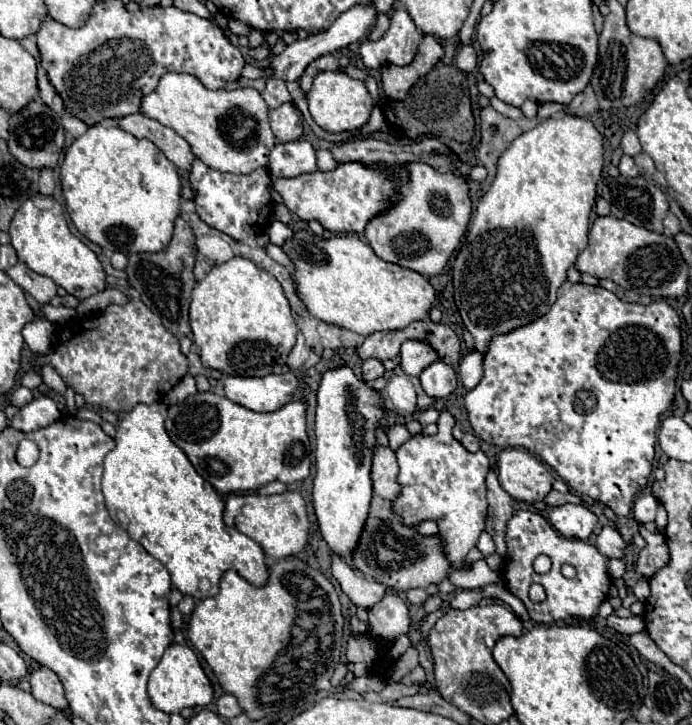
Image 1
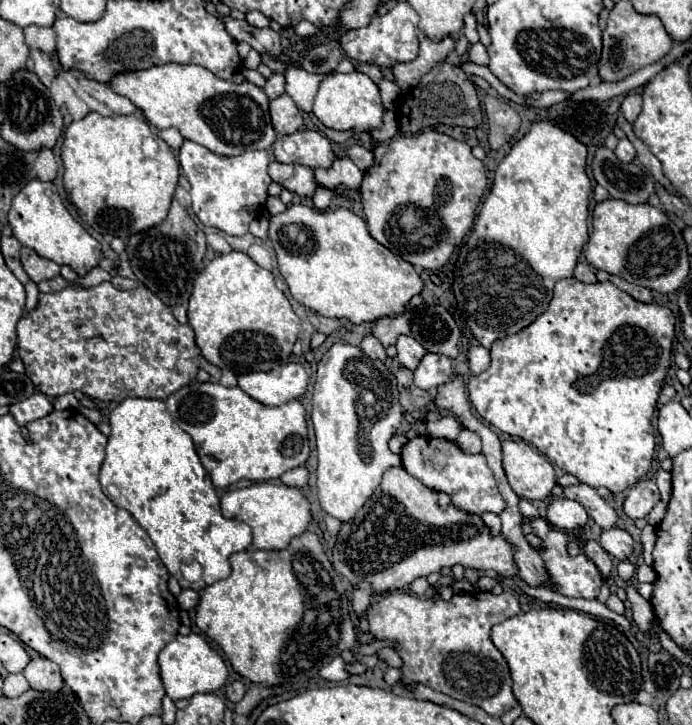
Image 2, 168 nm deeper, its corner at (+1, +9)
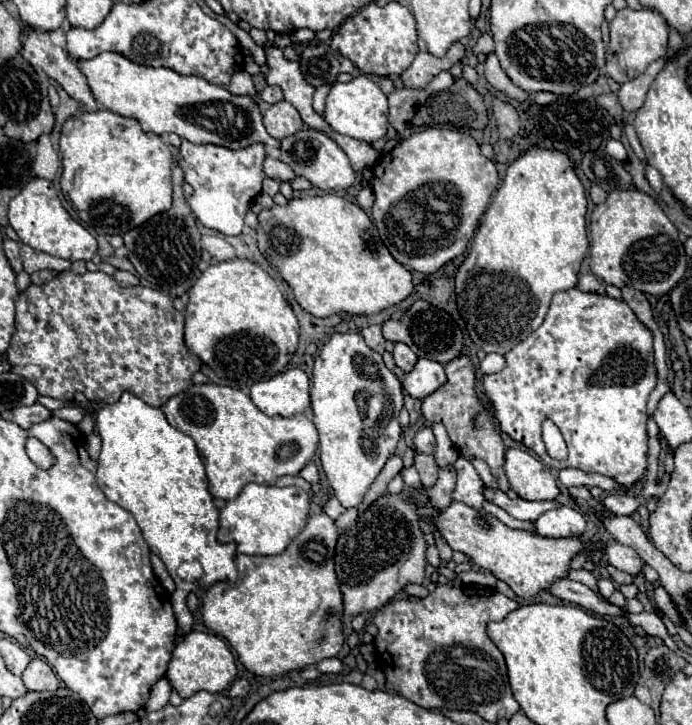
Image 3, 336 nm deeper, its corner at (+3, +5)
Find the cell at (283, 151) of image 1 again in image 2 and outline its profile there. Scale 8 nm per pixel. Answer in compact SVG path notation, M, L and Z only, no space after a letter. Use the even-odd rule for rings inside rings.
M298 130L288 136L278 136L272 152L282 164L302 164L310 168L330 166L334 160L330 140L314 130Z

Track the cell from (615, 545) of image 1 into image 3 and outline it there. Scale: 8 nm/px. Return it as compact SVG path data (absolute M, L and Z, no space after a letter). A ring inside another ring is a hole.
M610 542L606 546L606 556L608 556L608 562L612 566L616 566L618 570L630 574L630 576L636 576L642 572L642 558L638 556L636 550L632 550L630 546L624 546L620 542Z

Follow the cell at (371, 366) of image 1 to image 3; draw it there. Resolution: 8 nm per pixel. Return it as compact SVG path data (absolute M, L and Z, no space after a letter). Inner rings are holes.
M374 324L374 326L366 326L362 328L362 336L366 340L366 344L374 350L378 350L380 354L384 352L384 336L382 336L382 326L380 324Z

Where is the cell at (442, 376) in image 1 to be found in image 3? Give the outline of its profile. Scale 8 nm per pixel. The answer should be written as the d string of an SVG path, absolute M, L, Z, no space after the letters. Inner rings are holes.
M420 358L414 366L412 372L406 374L402 386L404 390L412 396L412 398L426 398L428 394L432 394L434 390L438 390L442 384L446 382L446 374L444 374L444 366L428 360L428 358Z

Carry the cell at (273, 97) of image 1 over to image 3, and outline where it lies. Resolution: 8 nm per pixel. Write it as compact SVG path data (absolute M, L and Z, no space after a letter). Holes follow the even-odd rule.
M266 86L260 94L260 98L266 102L266 104L276 104L282 100L282 90L278 86Z

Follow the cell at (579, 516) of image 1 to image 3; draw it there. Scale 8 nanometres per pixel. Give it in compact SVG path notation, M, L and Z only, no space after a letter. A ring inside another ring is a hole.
M560 506L560 508L544 512L534 522L534 528L540 536L548 536L548 538L580 536L586 528L586 520L582 518L580 512L576 512L568 506Z

